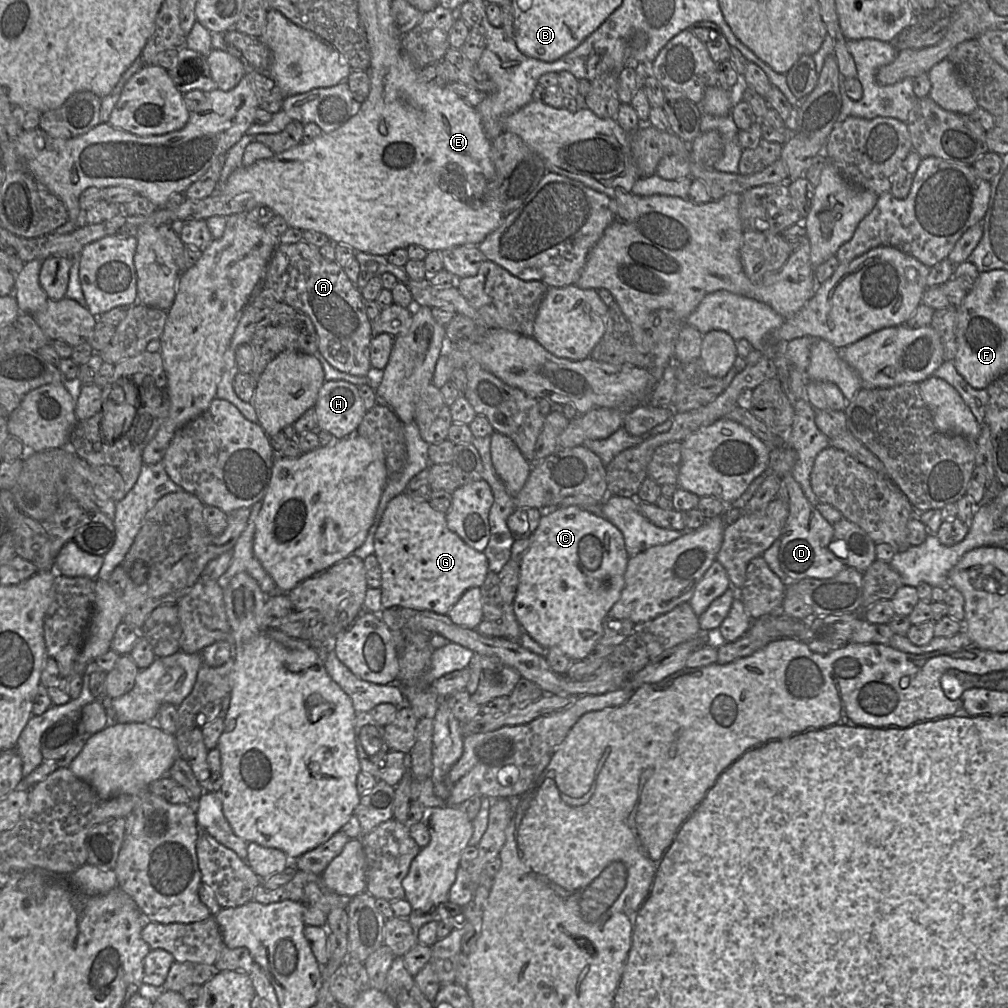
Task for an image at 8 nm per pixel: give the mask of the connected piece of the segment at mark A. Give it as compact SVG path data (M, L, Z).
M305 241L295 244L282 244L278 243L274 253L271 257L267 269L266 288L270 289L276 298L277 302L288 304L298 311L303 313L311 319L318 336L318 351L335 369L354 376L367 376L371 366L370 362L370 342L372 339L372 321L367 316L365 308L365 300L362 298L361 290L356 284L353 284L348 278L345 270L335 261L326 260L320 253L319 248L312 246Z

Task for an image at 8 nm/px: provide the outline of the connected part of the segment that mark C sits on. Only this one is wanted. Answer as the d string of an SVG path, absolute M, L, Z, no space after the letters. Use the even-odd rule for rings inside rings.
M577 506L538 509L544 512L520 560L519 583L512 606L523 633L545 649L559 649L572 661L588 657L603 634L603 622L618 601L629 560L620 530L601 514Z

